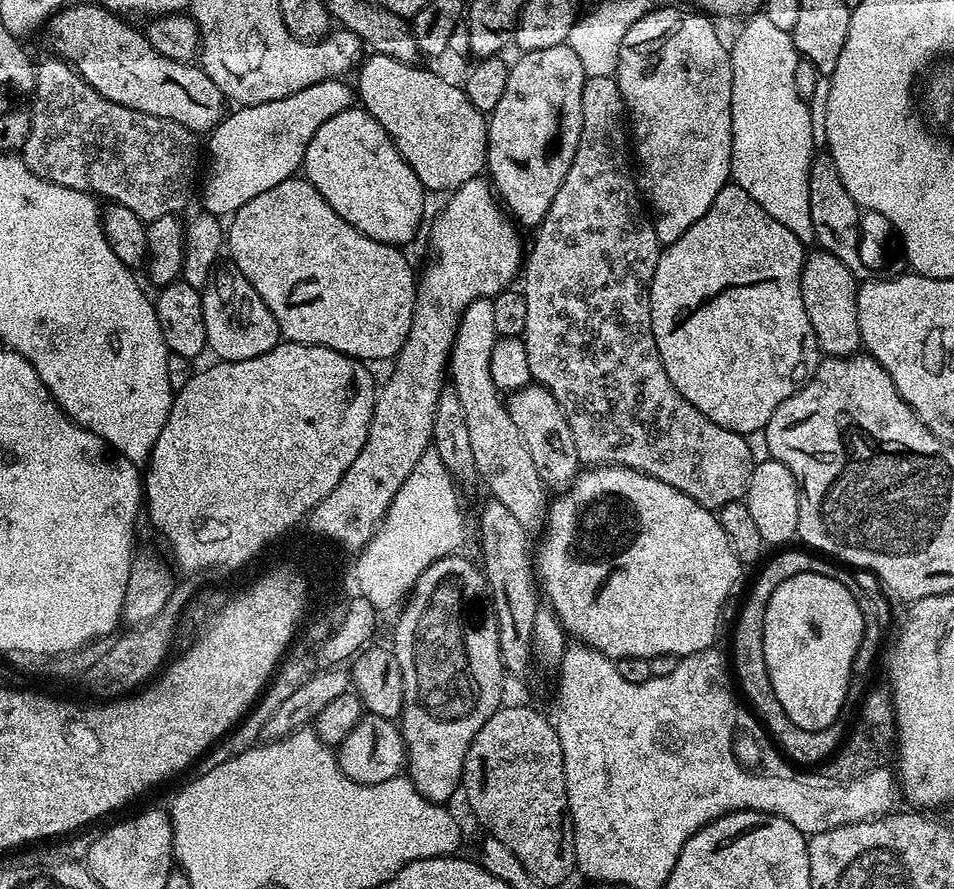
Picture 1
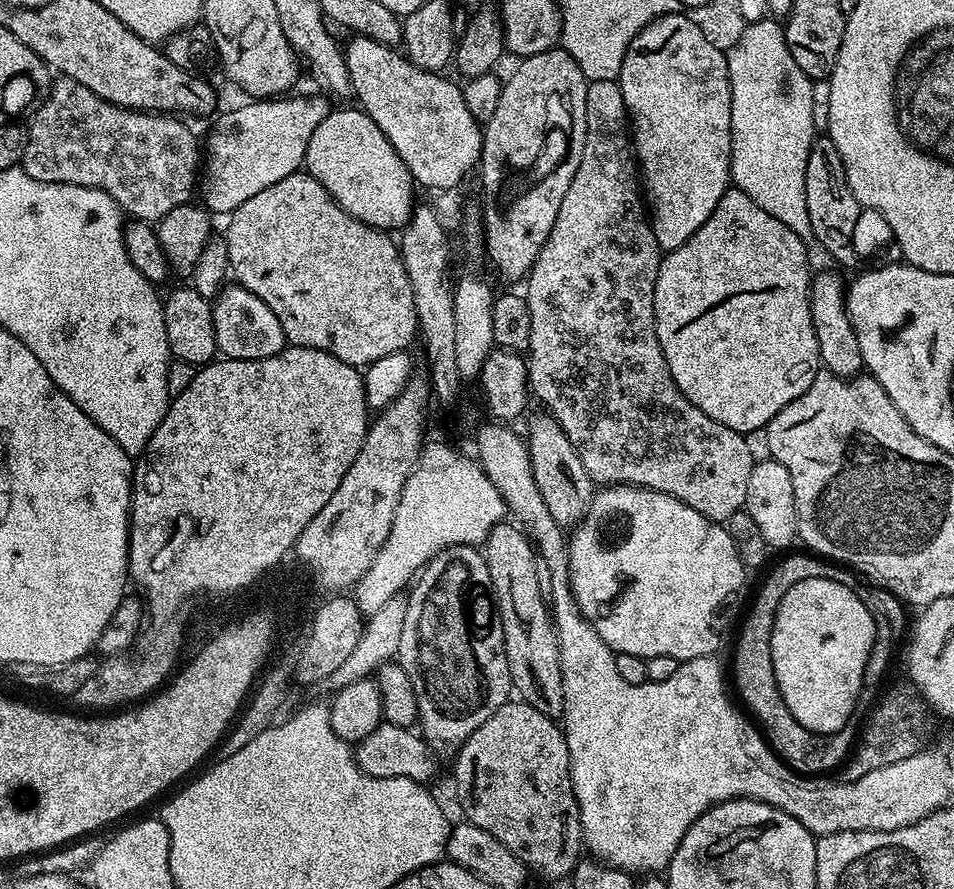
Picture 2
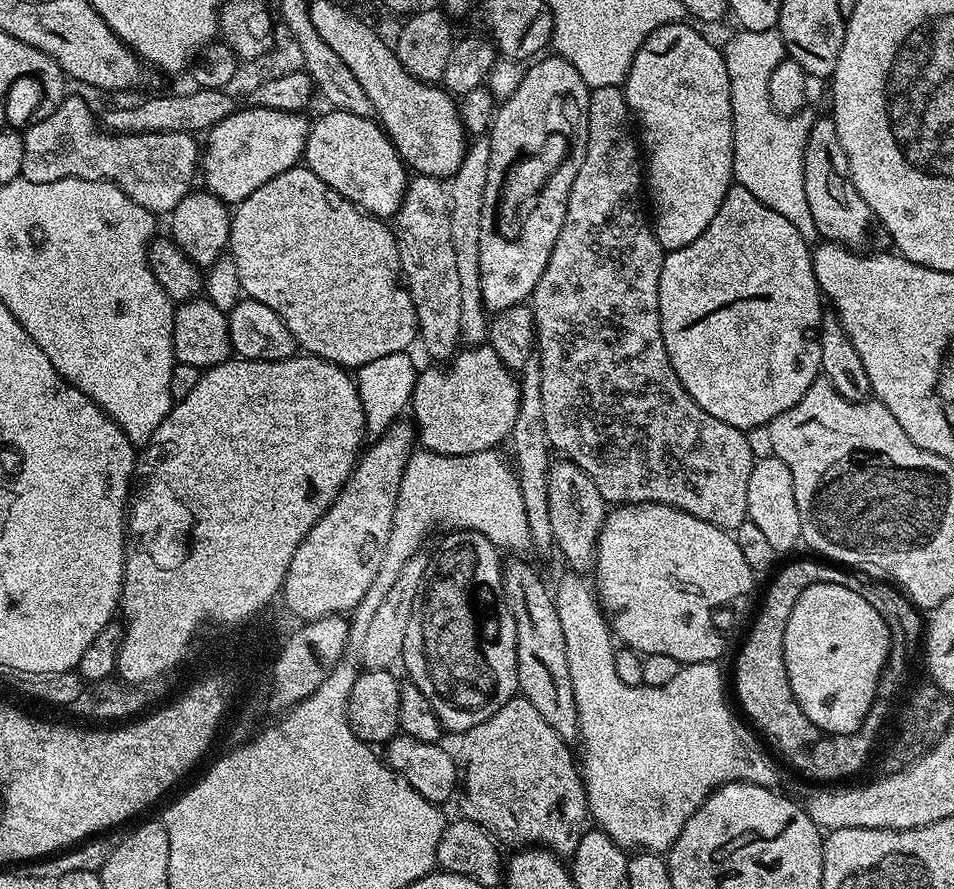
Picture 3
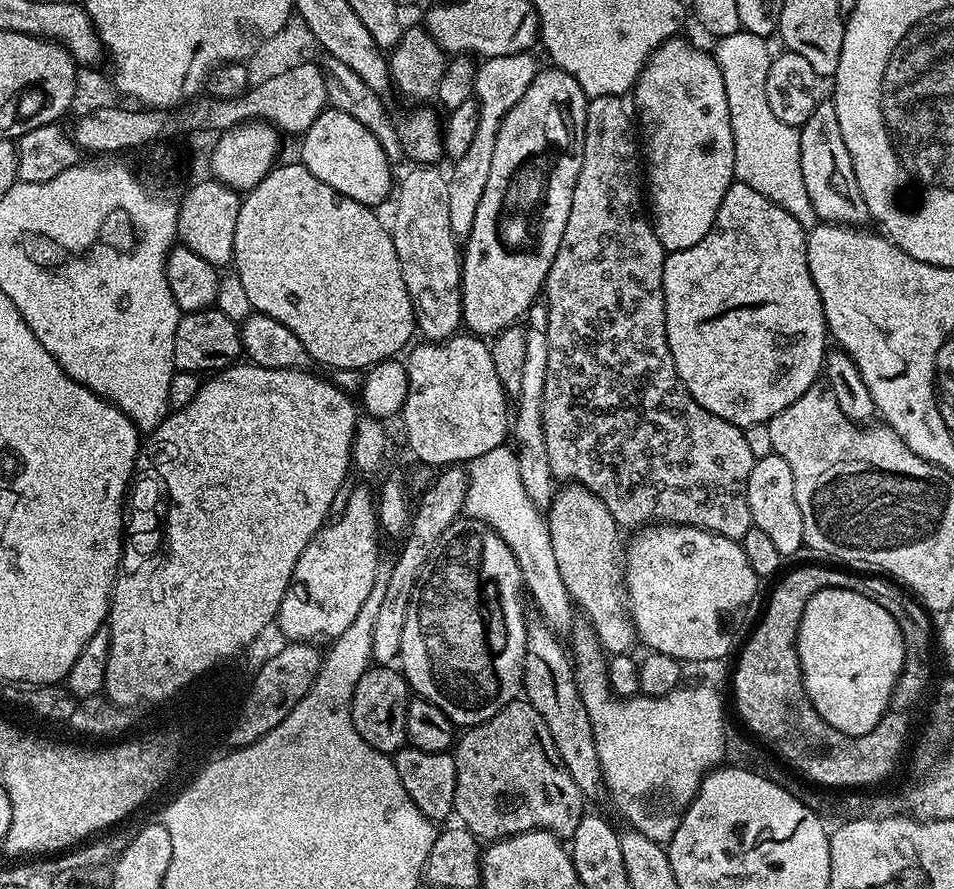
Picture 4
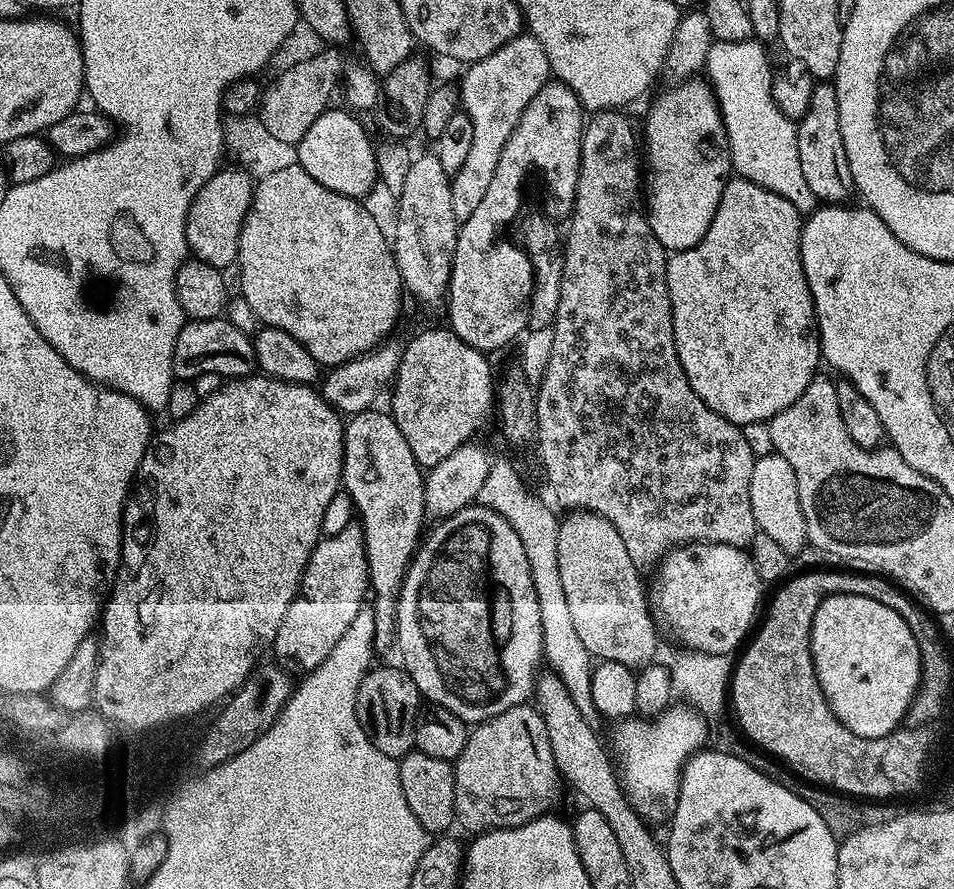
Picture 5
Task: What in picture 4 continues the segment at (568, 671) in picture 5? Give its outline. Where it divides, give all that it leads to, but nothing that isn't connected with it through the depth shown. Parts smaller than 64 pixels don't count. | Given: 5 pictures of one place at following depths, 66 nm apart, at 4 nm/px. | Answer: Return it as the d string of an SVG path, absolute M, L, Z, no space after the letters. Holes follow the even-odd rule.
M501 446L482 454L467 465L468 489L464 499L463 515L488 524L510 546L518 566L524 572L530 600L536 603L539 617L553 632L564 634L573 627L574 605L568 596L562 574L558 574L558 561L554 558L554 545L550 543L548 517L526 494L522 478L518 475L518 458L511 447Z

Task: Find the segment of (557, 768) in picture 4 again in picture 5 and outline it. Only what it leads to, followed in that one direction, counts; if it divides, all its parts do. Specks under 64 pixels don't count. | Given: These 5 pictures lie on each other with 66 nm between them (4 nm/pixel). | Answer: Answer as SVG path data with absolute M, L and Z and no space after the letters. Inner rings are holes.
M531 703L510 706L494 718L481 720L469 731L462 754L454 761L455 819L479 834L494 828L517 828L540 816L549 815L560 796L562 777L554 762L554 750L550 746L550 734L539 707Z

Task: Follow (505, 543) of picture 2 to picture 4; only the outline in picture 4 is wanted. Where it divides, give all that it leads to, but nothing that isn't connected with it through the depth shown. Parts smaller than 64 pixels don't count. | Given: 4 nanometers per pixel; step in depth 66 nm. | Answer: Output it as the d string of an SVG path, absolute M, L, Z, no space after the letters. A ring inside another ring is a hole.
M544 619L528 620L522 692L528 703L534 706L534 710L542 714L542 722L546 722L550 738L554 738L554 746L566 770L570 770L570 778L578 782L578 790L582 790L584 797L592 801L600 795L605 795L604 775L598 762L598 746L594 746L590 714L586 714L586 706L578 694L574 662L569 651L560 646L560 640L561 637L553 632L552 627Z

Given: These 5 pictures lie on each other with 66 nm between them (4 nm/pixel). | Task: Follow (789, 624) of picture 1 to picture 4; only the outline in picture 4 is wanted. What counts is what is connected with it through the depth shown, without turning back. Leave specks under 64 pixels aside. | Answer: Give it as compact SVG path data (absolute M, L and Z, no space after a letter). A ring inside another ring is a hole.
M820 592L808 609L804 611L804 624L800 624L800 660L804 660L804 680L808 680L808 692L812 692L812 700L816 708L836 724L836 728L844 728L844 732L868 732L868 728L876 725L876 716L884 708L884 700L888 700L888 688L892 688L892 680L896 680L896 671L900 669L900 636L896 636L896 624L888 617L888 612L876 608L876 604L868 604L864 596L852 596L852 592Z

